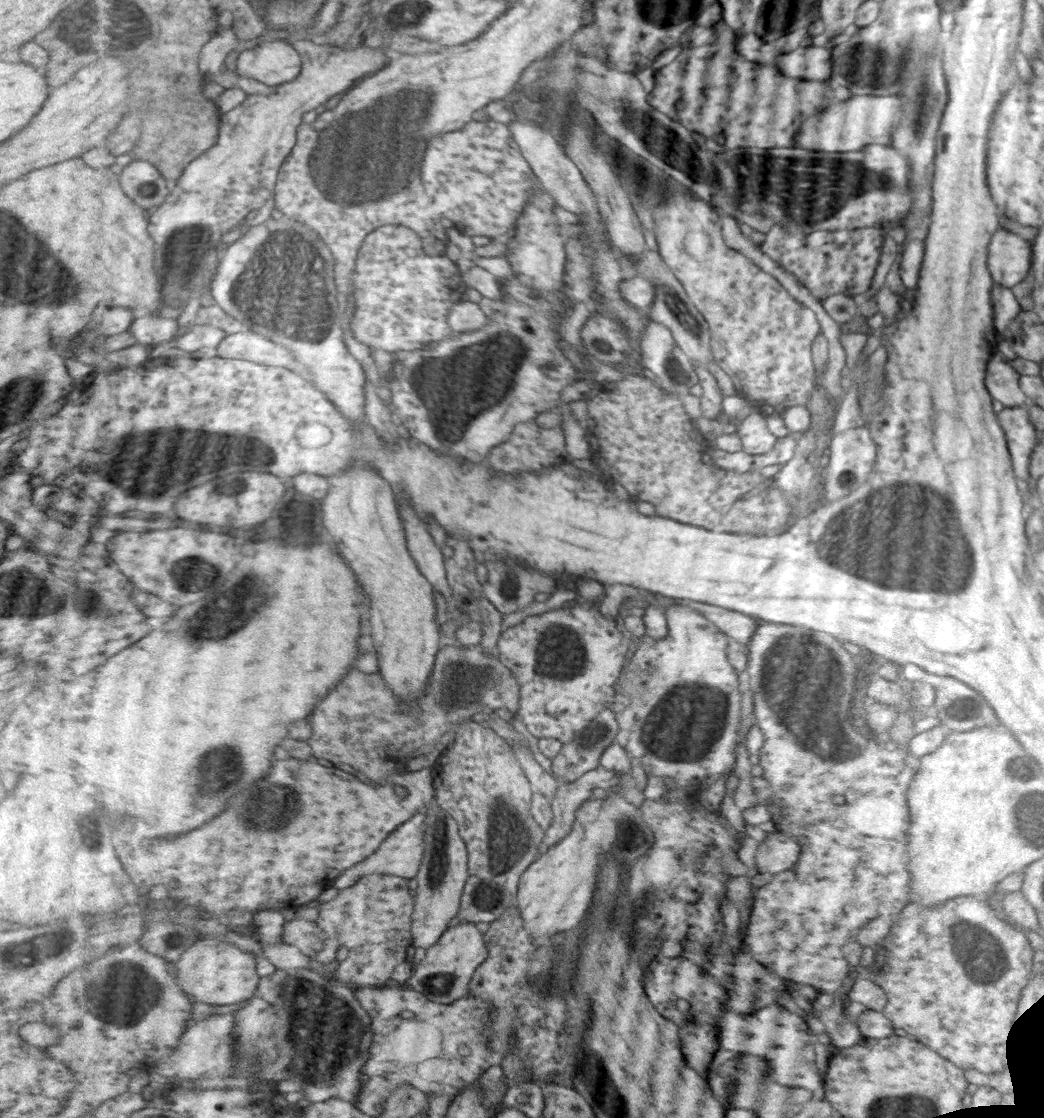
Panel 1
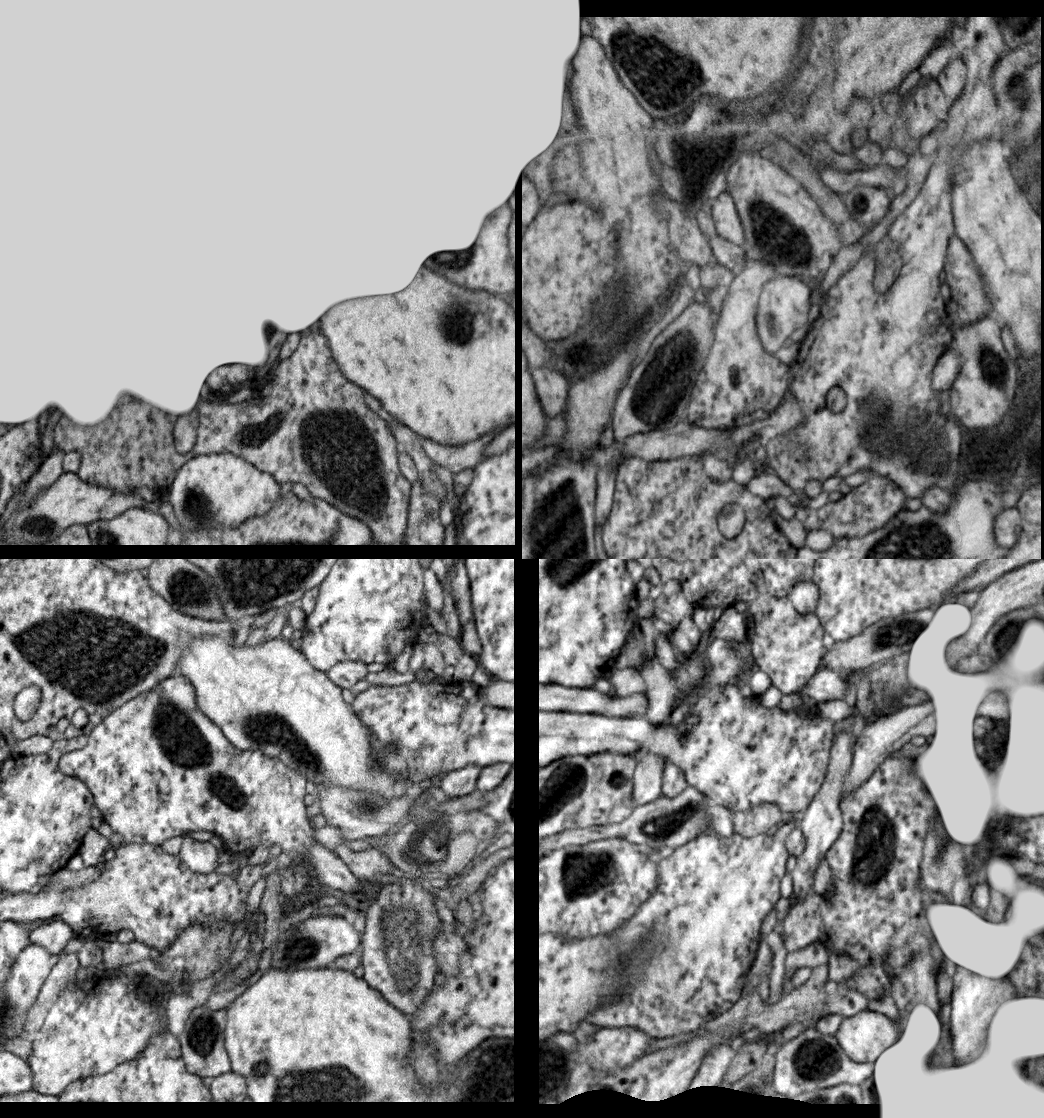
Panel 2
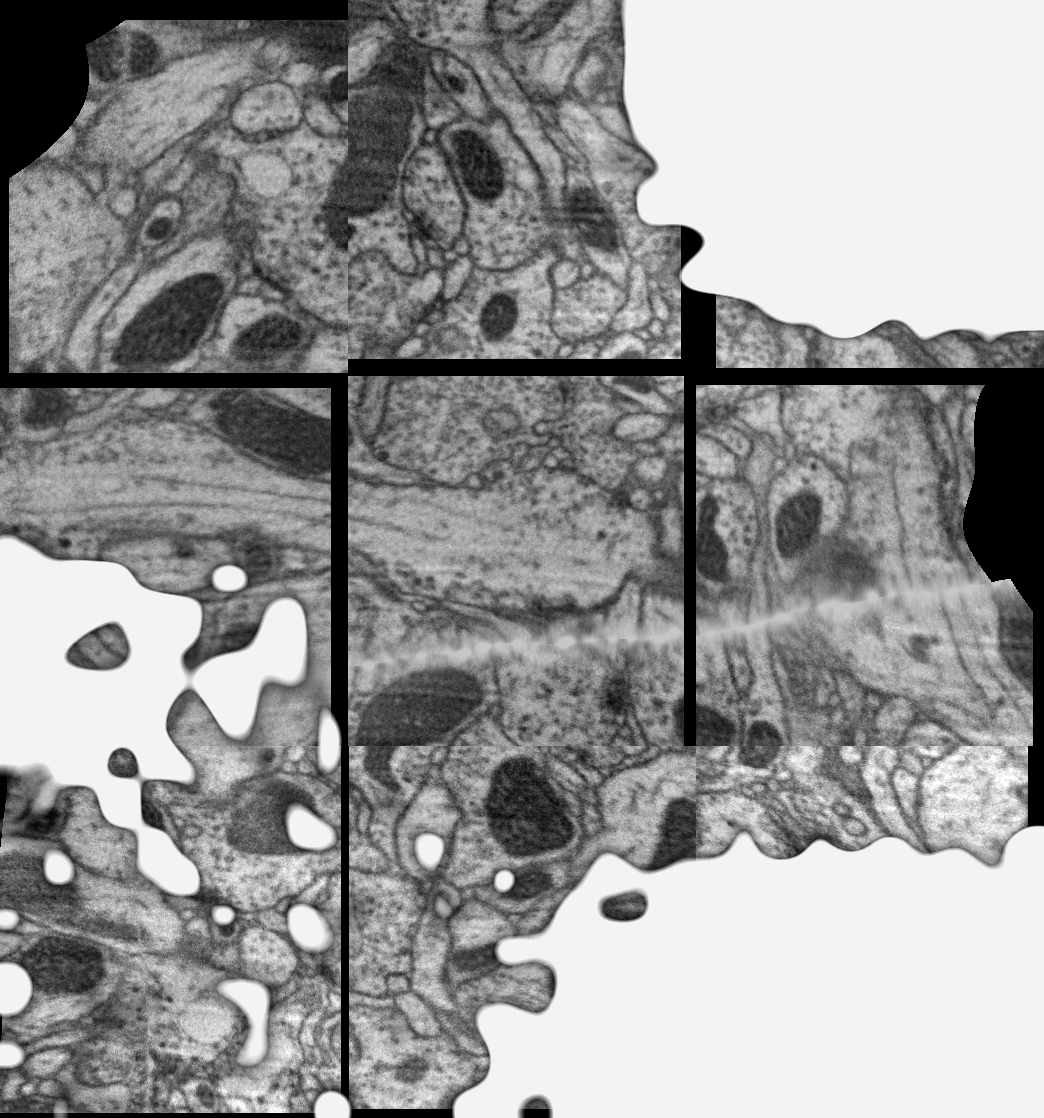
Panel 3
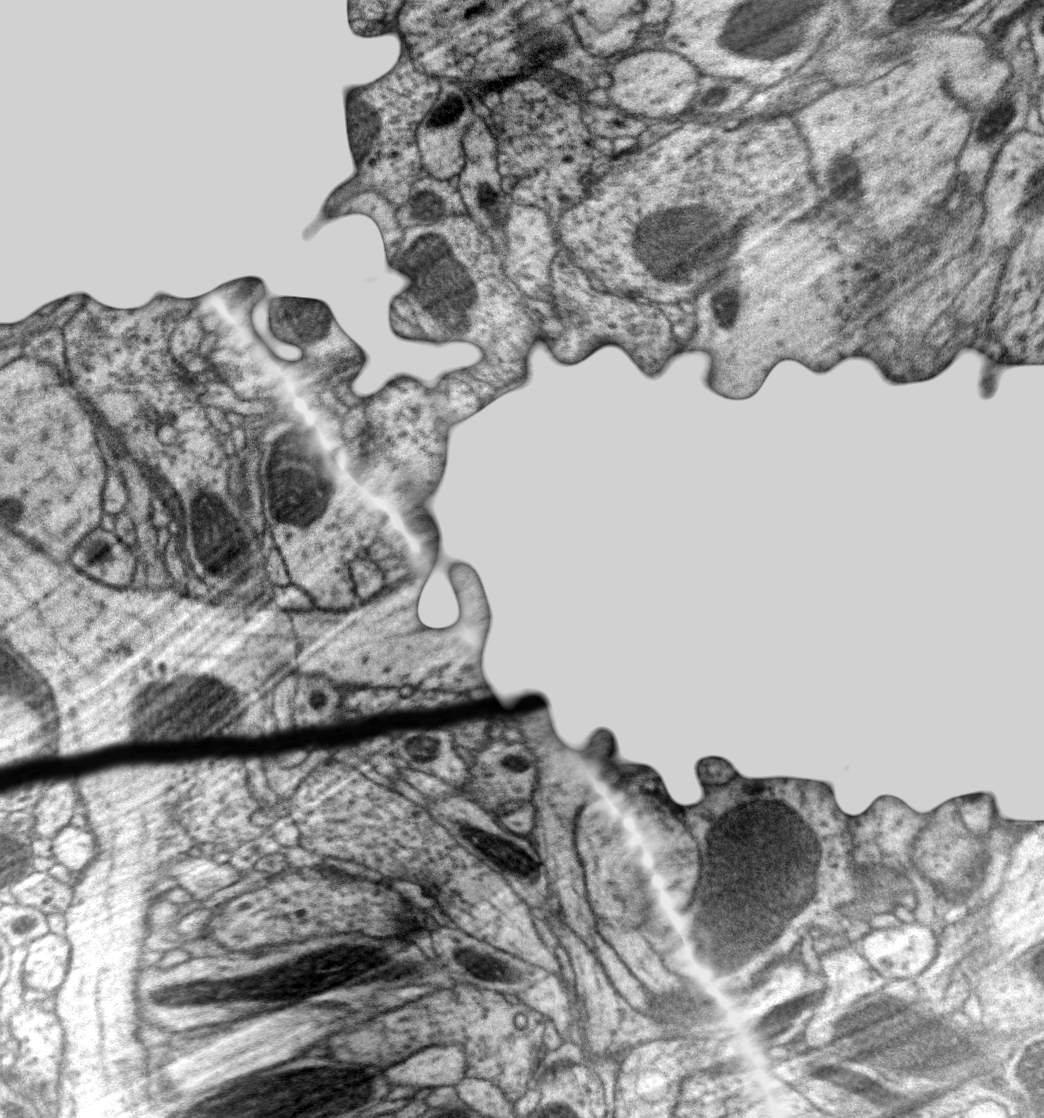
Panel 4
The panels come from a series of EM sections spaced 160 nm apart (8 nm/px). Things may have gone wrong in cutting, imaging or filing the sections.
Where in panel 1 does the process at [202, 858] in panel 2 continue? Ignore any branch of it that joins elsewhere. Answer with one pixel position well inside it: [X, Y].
[776, 854]

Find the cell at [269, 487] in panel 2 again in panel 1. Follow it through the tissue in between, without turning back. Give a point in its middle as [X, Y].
[403, 854]

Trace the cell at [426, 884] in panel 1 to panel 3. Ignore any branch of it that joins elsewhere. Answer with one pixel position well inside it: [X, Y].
[432, 948]

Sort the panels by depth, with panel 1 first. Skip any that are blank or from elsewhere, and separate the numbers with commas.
1, 4, 3, 2

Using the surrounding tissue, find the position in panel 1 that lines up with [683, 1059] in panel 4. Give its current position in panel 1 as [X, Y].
[509, 36]

